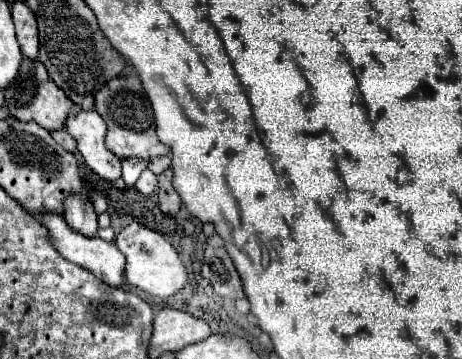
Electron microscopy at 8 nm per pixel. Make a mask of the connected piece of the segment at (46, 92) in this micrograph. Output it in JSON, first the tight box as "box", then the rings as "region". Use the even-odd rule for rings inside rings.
{"box":[4,58,74,132],"region":[[[24,58],[16,82],[6,88],[4,96],[6,96],[6,108],[10,110],[12,116],[16,116],[22,122],[34,120],[48,132],[62,130],[66,124],[66,116],[74,110],[74,104],[70,104],[70,98],[66,98],[66,94],[54,84],[54,80],[50,80],[50,76],[40,60]]]}

